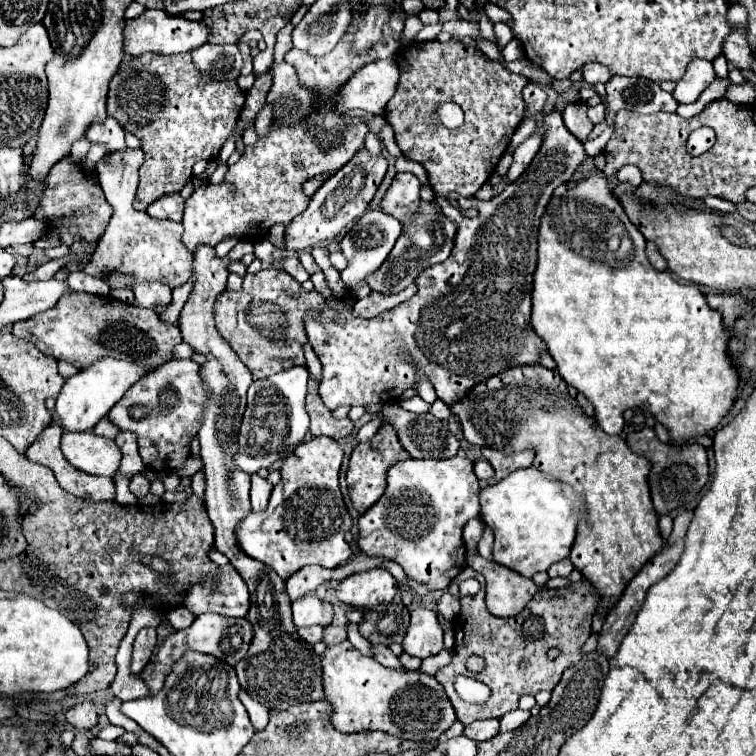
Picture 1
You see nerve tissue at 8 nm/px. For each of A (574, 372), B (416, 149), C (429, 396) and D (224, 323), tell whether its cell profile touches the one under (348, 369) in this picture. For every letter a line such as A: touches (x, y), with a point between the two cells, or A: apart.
A: touches (533, 280)
B: touches (456, 193)
C: touches (429, 382)
D: touches (303, 320)

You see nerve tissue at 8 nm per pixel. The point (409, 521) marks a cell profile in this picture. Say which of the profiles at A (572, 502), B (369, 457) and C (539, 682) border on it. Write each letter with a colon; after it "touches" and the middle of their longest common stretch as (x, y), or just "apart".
A: touches (479, 502)
B: touches (385, 485)
C: touches (451, 581)

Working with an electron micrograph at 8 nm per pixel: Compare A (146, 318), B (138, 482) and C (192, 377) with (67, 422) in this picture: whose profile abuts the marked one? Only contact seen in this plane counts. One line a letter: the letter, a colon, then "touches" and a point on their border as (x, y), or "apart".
A: touches (118, 359)
B: apart
C: touches (126, 391)

